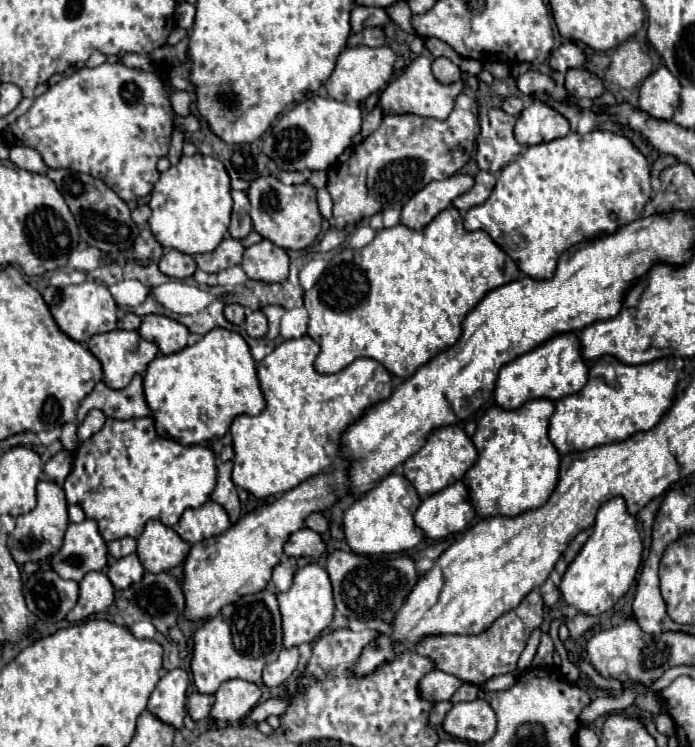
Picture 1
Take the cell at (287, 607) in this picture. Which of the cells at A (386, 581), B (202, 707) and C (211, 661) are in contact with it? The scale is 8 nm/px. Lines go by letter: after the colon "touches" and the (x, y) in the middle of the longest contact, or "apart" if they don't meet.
A: touches (331, 586)
B: apart
C: touches (281, 619)

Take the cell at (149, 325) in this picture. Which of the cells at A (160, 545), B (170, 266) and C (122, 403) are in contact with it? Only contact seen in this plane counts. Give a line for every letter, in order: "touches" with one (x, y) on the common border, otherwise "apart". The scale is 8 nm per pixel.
A: apart
B: apart
C: apart

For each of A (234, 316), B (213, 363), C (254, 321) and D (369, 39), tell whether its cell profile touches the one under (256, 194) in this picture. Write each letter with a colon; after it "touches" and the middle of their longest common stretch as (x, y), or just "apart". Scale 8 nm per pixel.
A: apart
B: apart
C: apart
D: apart

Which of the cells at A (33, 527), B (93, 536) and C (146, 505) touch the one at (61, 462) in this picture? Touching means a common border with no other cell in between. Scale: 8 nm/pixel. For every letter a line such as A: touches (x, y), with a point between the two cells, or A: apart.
A: touches (52, 481)
B: apart
C: touches (70, 469)

